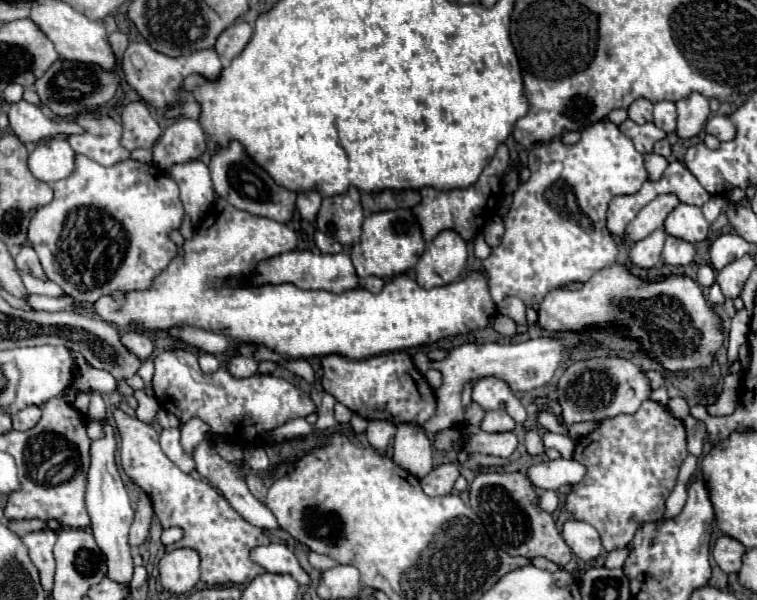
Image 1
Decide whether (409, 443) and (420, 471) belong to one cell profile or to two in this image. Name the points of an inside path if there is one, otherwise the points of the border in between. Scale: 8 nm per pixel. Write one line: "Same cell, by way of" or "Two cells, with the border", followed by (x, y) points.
Same cell, by way of (413, 457)

